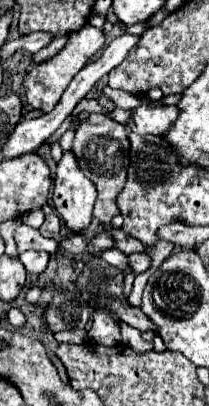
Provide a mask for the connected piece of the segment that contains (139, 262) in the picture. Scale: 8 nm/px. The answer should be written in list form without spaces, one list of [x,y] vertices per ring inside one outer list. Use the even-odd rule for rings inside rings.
[[[130,254],[128,256],[128,266],[130,266],[130,270],[134,272],[134,274],[142,274],[142,272],[146,272],[148,268],[150,268],[150,256],[148,254]]]

